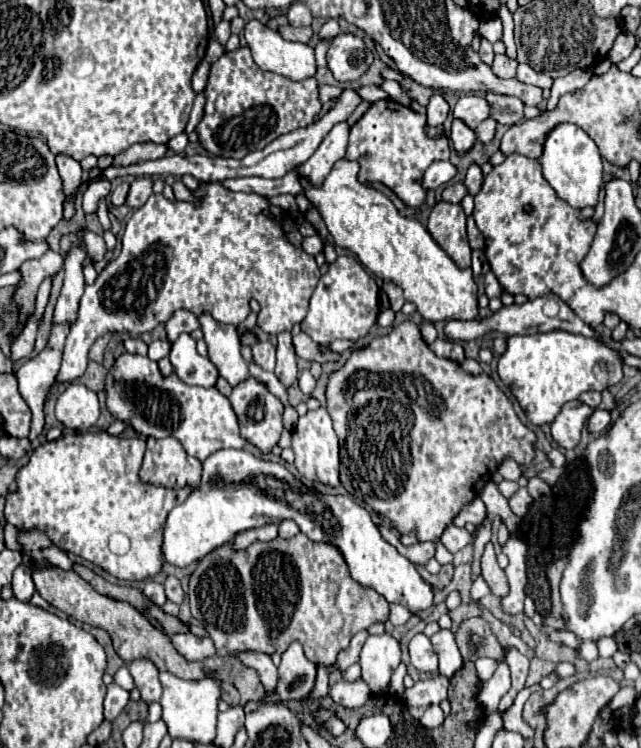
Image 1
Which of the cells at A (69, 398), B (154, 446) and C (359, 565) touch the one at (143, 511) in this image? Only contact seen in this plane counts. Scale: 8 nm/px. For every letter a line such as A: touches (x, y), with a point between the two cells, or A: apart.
A: touches (76, 431)
B: touches (154, 483)
C: touches (165, 522)

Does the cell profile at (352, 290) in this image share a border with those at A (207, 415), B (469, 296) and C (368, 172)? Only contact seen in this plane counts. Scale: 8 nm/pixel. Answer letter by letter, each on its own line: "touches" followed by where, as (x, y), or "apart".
A: apart
B: touches (362, 264)
C: apart

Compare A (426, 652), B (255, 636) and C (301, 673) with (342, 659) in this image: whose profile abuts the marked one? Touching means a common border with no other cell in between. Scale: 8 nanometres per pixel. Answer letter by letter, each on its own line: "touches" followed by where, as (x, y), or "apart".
A: apart
B: touches (348, 645)
C: apart

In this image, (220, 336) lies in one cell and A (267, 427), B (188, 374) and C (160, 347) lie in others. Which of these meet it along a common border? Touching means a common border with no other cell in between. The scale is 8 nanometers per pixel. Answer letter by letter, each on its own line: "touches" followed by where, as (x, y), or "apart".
A: touches (241, 380)
B: touches (213, 364)
C: apart

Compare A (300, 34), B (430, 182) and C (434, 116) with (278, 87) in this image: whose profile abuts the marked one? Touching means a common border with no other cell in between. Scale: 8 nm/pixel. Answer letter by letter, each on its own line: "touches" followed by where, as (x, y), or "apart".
A: apart
B: apart
C: apart

